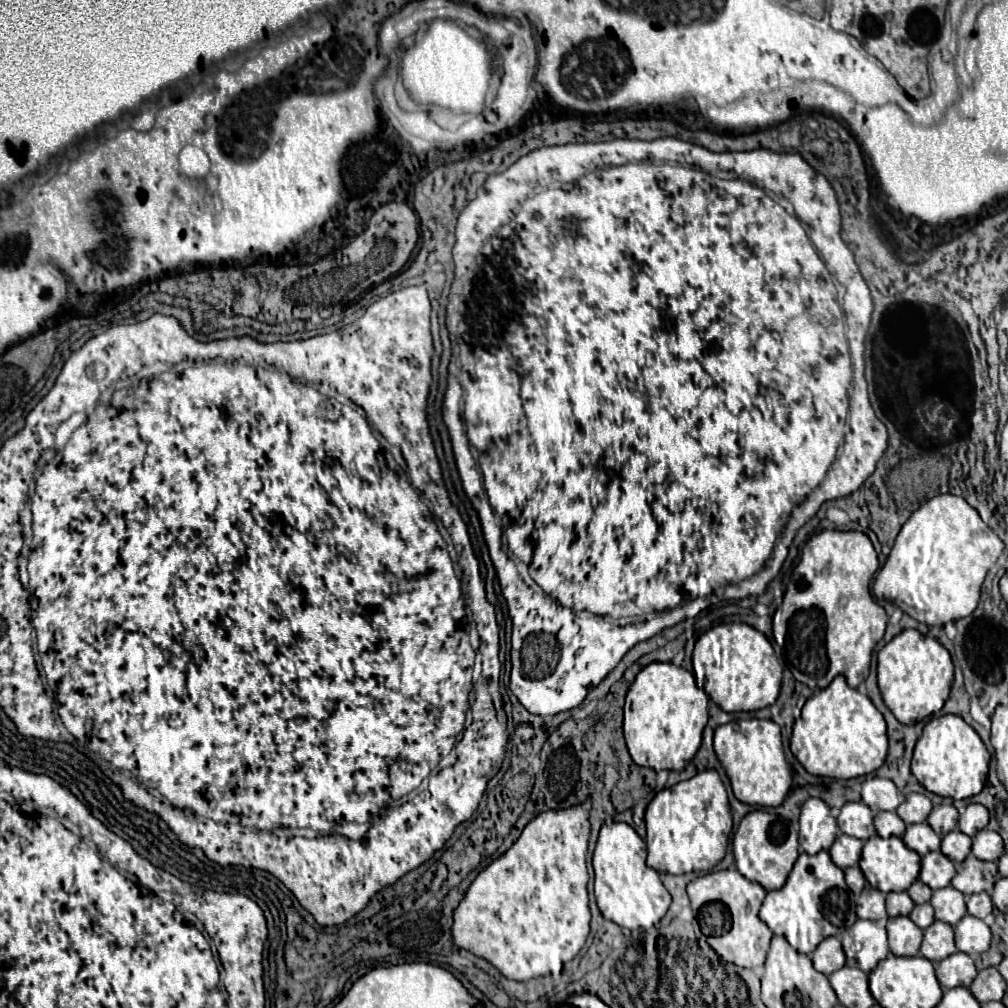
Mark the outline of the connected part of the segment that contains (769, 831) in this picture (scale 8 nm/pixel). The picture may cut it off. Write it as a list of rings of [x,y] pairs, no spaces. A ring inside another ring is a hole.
[[[755,810],[755,812],[749,812],[741,820],[735,836],[732,837],[732,849],[737,870],[747,880],[759,882],[765,890],[779,890],[785,884],[785,880],[799,856],[797,830],[783,816],[779,818],[775,814]]]

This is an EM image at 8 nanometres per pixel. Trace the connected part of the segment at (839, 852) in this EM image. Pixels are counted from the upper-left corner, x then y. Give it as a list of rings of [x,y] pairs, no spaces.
[[[839,834],[837,840],[833,842],[829,854],[833,856],[833,862],[839,868],[849,868],[849,866],[857,866],[859,864],[861,848],[863,848],[861,840],[853,838],[853,836],[847,836],[847,834]]]

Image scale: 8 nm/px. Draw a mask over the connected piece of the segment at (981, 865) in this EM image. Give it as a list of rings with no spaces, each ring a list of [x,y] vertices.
[[[969,854],[959,866],[957,876],[951,880],[951,886],[961,890],[965,896],[971,896],[975,892],[991,892],[995,882],[999,878],[997,864],[995,862],[983,862]]]

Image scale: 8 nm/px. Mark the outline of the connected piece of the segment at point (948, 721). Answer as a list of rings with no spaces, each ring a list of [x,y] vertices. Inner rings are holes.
[[[945,714],[925,724],[913,750],[911,772],[929,792],[963,800],[983,790],[989,758],[991,756],[979,734],[961,716]]]

